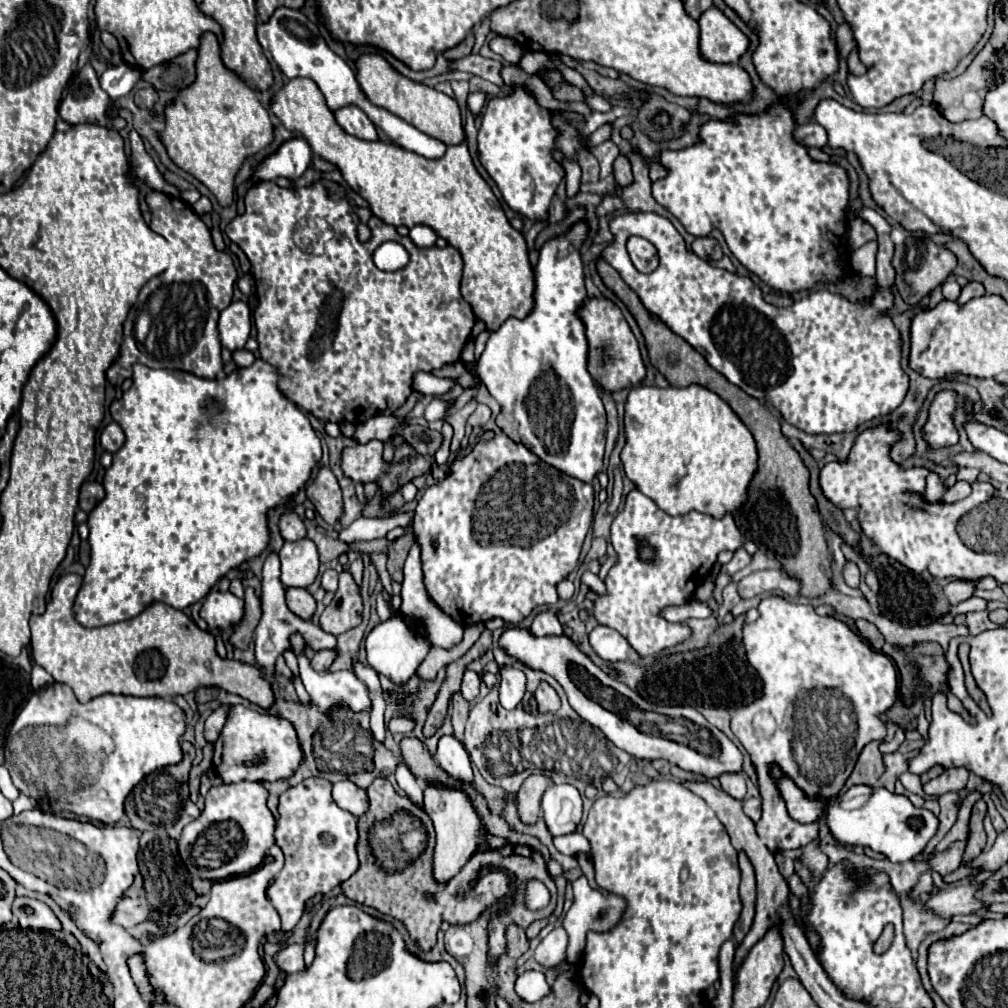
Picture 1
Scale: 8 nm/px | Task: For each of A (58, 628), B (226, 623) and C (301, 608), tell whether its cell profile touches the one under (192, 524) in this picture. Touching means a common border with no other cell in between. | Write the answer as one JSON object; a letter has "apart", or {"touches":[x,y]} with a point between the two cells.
{"A":{"touches":[118,621]},"B":{"touches":[209,592]},"C":"apart"}

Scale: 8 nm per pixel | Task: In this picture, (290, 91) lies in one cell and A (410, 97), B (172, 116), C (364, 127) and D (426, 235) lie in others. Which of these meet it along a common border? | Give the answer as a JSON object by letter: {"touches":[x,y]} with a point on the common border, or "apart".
{"A":{"touches":[456,143]},"B":{"touches":[268,110]},"C":{"touches":[351,134]},"D":{"touches":[429,227]}}

